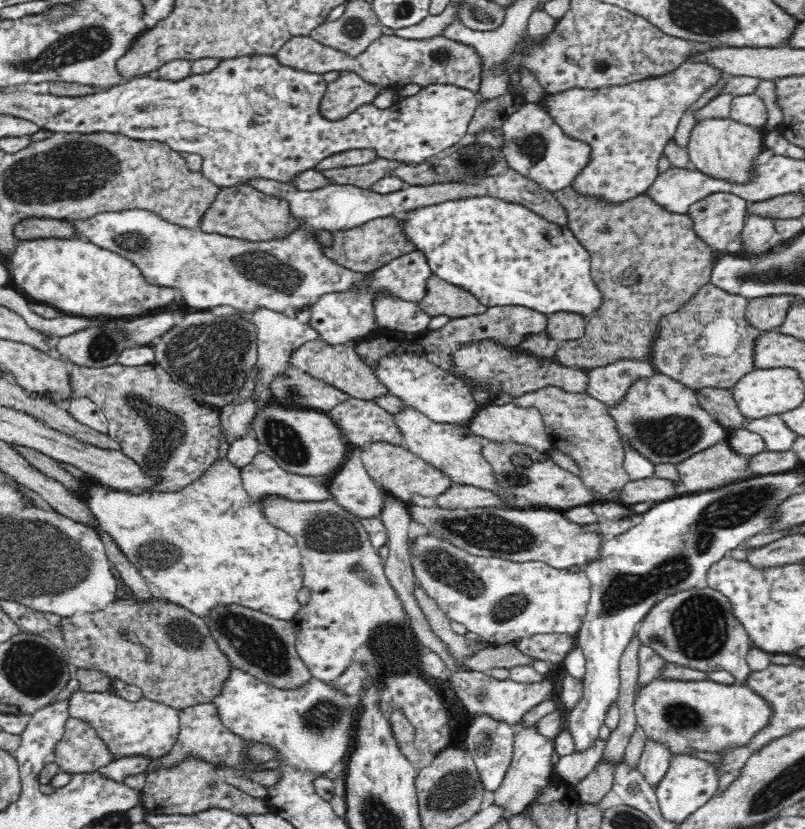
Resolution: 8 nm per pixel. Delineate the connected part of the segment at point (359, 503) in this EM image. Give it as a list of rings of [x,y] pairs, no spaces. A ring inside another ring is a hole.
[[[351,446],[349,456],[330,484],[334,502],[358,519],[381,519],[387,492],[378,487],[362,462],[362,449]]]

